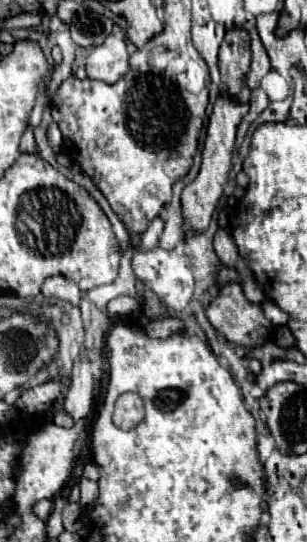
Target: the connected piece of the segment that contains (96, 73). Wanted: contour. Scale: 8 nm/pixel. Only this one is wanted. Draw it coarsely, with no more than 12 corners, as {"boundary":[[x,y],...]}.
{"boundary":[[125,40],[91,48],[89,78],[115,84],[129,70]]}

